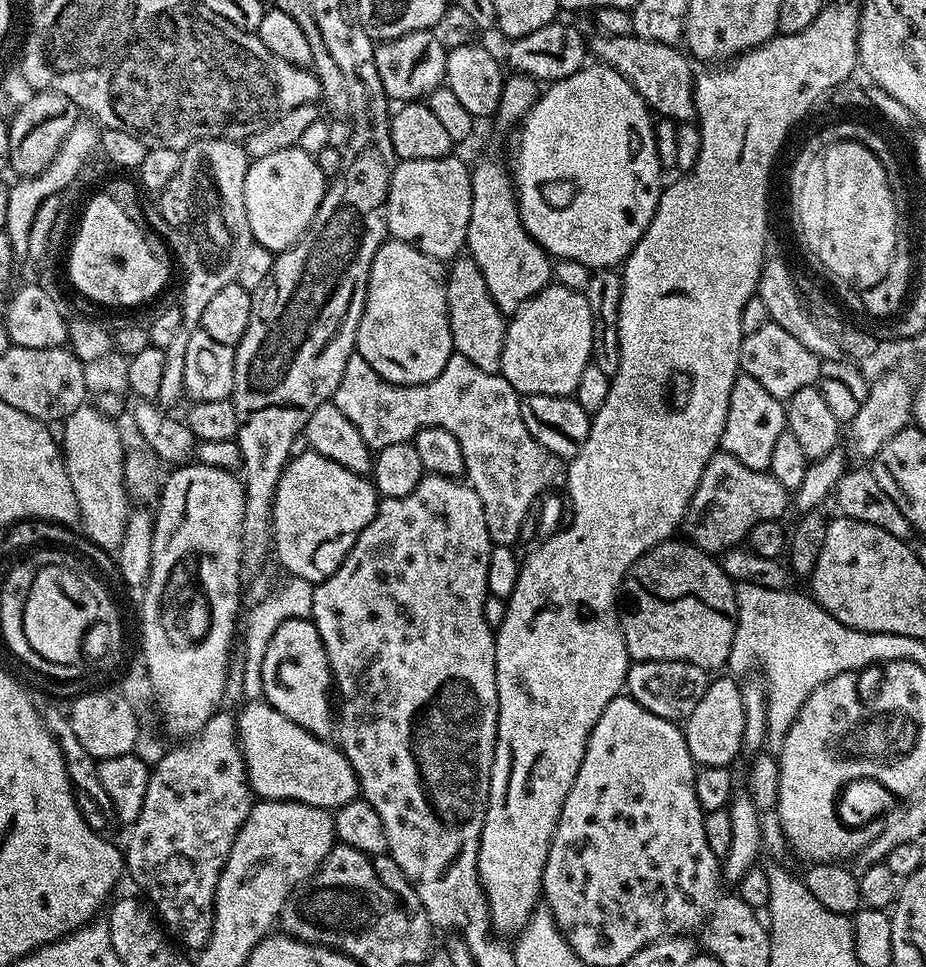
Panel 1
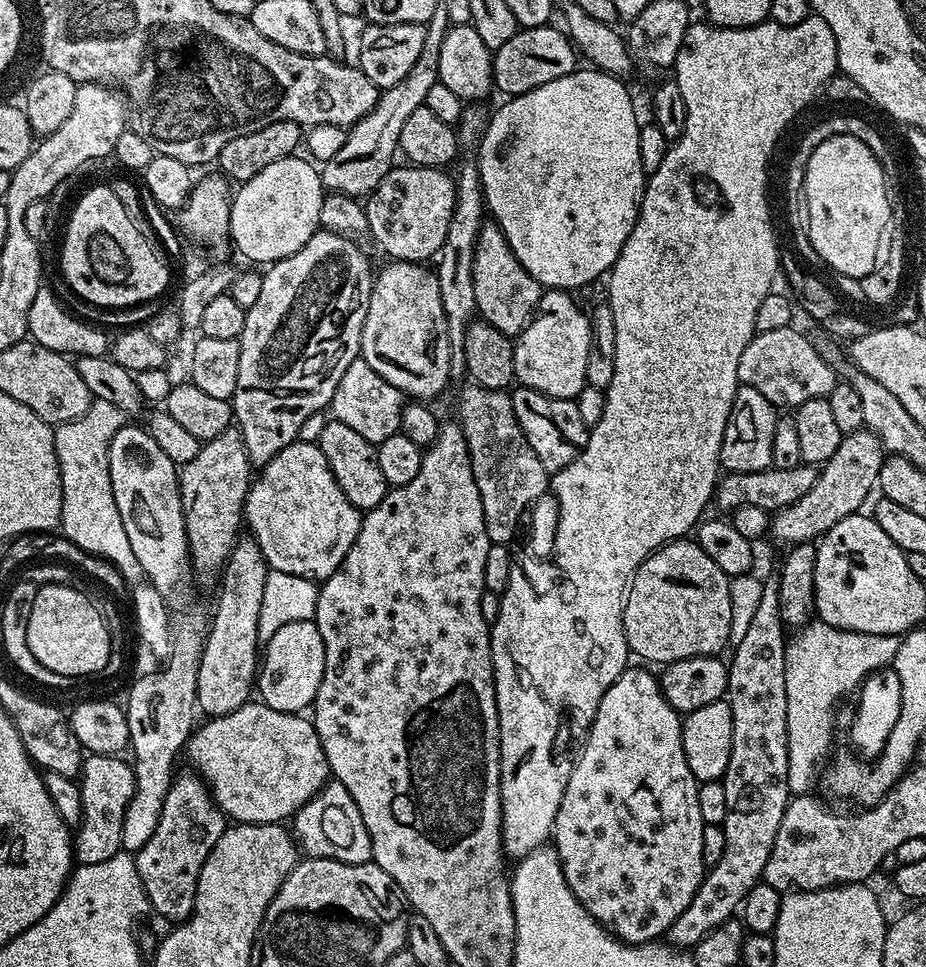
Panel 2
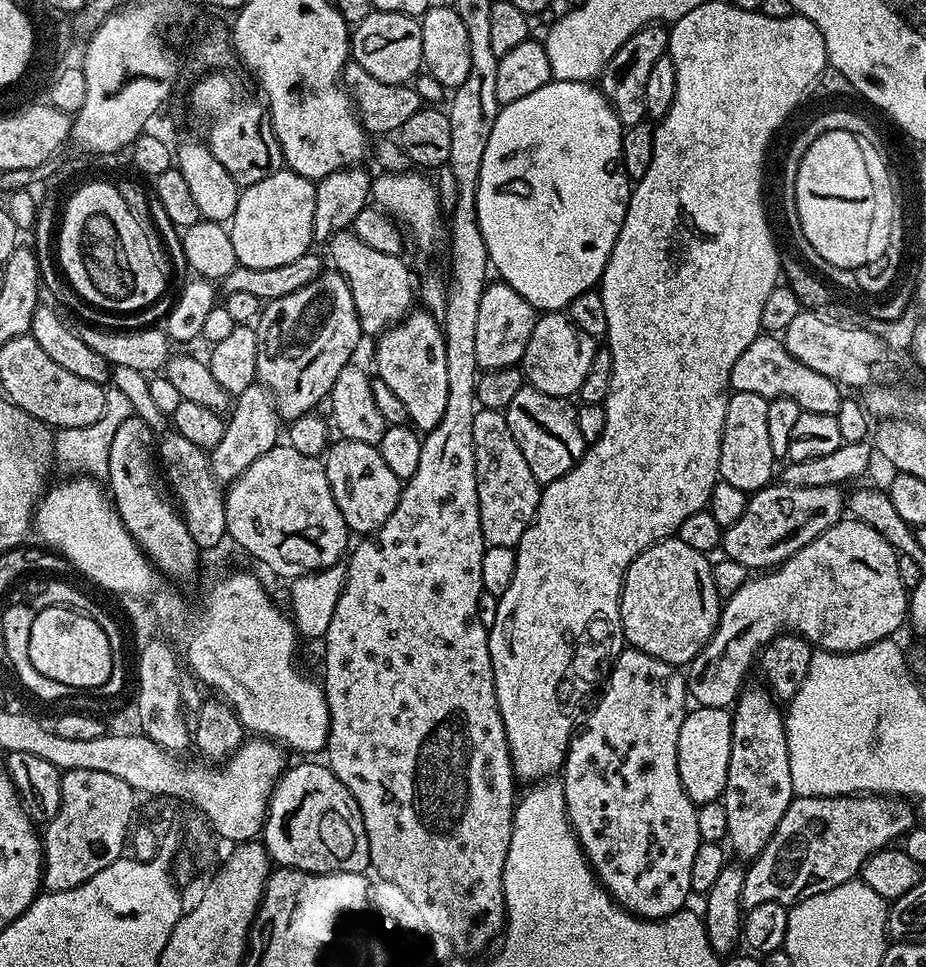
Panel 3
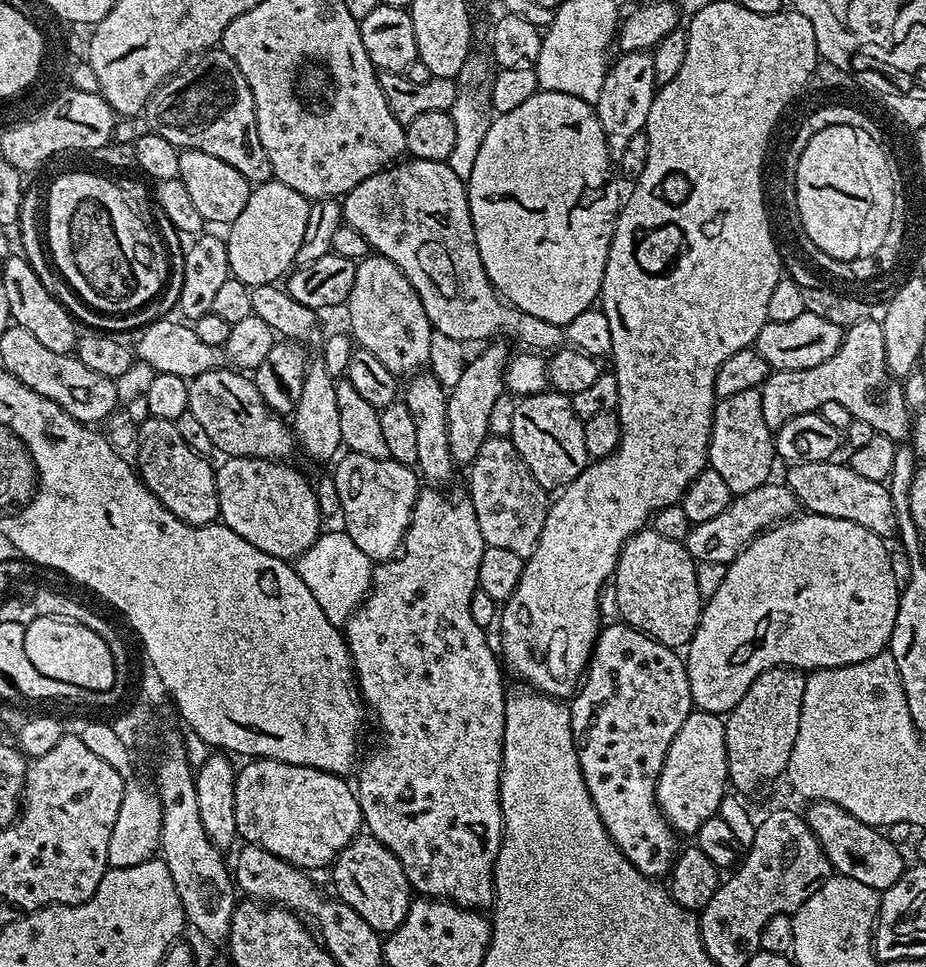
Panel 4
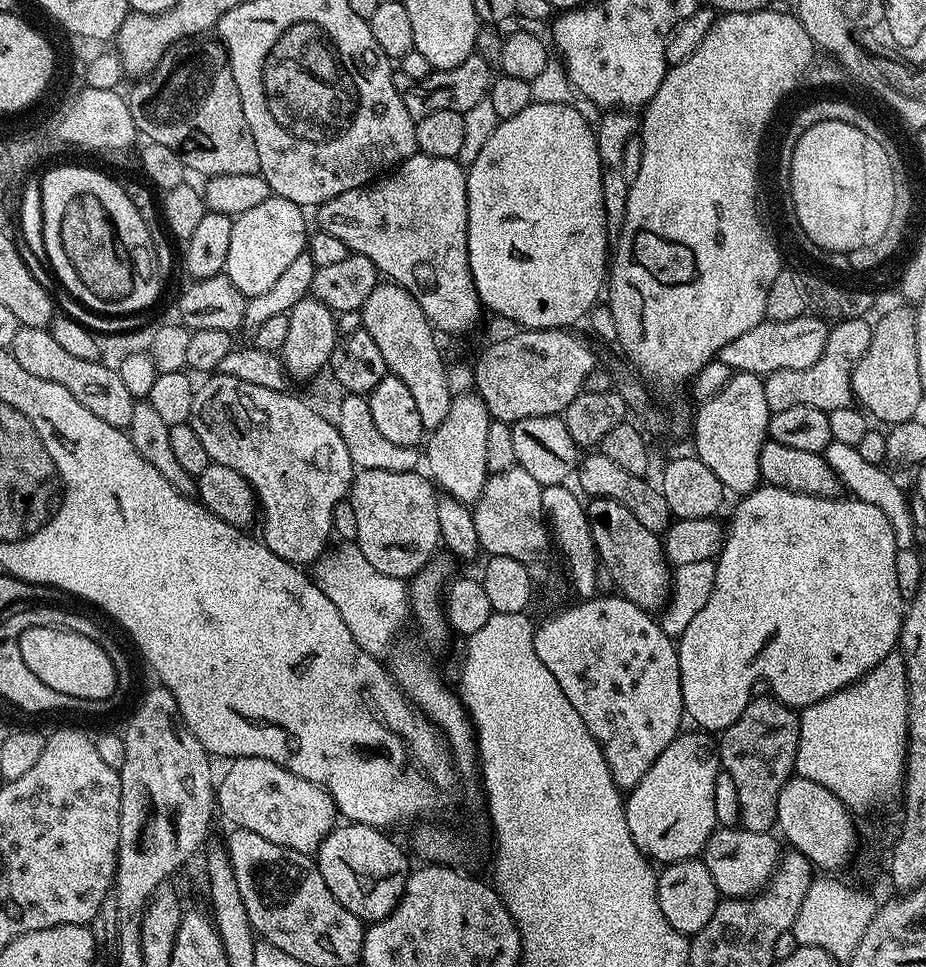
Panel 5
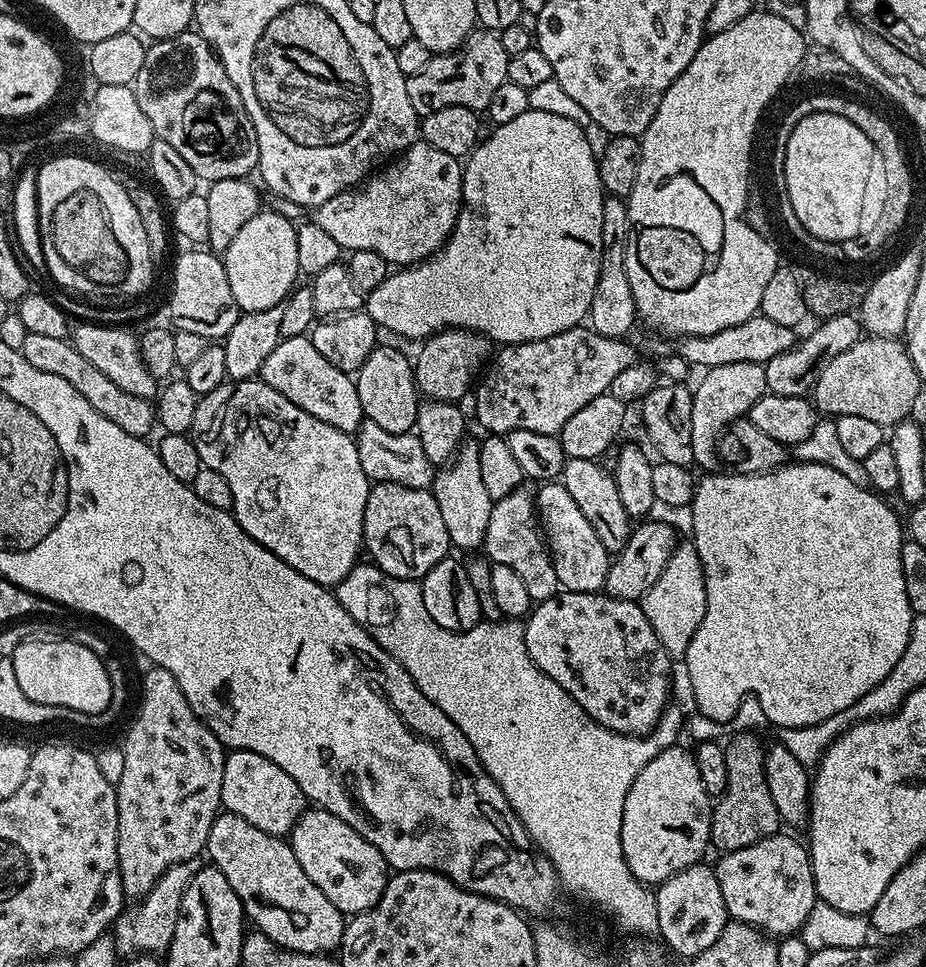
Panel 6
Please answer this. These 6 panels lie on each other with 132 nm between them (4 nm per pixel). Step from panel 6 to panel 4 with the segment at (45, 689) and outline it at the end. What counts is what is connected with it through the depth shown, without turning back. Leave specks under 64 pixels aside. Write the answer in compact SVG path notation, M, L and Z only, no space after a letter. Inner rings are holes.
M37 616L34 622L26 626L26 654L41 674L57 682L94 691L107 689L116 682L117 671L110 646L106 646L106 642L102 642L94 630L73 620Z

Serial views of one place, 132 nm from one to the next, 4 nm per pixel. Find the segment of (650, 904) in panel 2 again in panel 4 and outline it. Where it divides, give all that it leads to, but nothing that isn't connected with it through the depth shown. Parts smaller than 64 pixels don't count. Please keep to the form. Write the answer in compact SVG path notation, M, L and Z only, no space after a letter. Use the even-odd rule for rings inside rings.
M615 623L609 628L608 625L601 627L596 645L592 647L586 675L576 695L571 697L572 733L578 762L582 766L582 778L586 782L586 790L590 790L598 818L602 818L602 826L606 826L618 850L626 854L626 858L643 876L664 878L672 871L672 863L676 861L678 833L656 807L656 783L664 765L666 750L670 750L674 734L678 734L678 726L682 726L682 722L686 722L694 710L688 665L677 649L662 646L629 624Z

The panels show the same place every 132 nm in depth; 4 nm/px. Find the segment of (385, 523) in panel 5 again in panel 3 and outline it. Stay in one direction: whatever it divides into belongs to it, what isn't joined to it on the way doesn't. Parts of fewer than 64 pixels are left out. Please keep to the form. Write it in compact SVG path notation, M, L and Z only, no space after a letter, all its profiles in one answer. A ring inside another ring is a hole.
M343 438L337 441L336 445L333 443L327 449L322 460L334 502L338 502L338 510L342 510L349 533L367 534L378 530L386 518L394 514L394 506L398 506L402 481L396 477L394 470L390 470L390 466L386 466L377 445Z

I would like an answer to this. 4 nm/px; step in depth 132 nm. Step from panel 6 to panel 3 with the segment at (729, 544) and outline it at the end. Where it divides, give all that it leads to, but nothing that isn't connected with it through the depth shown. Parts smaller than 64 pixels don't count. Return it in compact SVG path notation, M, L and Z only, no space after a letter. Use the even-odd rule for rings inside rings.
M844 518L779 567L745 580L741 588L723 601L720 625L707 646L686 668L691 699L701 708L735 705L736 697L745 687L744 675L748 667L757 663L764 645L785 630L805 636L817 649L825 652L857 652L879 640L895 637L896 631L906 624L908 594L902 574L898 574L898 553L890 542L870 525L855 518Z

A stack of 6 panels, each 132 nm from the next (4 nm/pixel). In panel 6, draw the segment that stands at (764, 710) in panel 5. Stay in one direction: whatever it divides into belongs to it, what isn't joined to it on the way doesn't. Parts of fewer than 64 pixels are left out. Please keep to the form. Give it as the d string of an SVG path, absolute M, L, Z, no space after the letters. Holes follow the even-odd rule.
M744 732L732 741L724 744L726 754L726 790L723 796L715 801L712 809L712 839L710 841L717 853L742 850L742 846L754 846L754 842L762 842L762 838L770 838L781 831L782 821L778 814L778 806L774 806L774 798L770 798L770 786L766 786L764 773L765 745L752 732Z

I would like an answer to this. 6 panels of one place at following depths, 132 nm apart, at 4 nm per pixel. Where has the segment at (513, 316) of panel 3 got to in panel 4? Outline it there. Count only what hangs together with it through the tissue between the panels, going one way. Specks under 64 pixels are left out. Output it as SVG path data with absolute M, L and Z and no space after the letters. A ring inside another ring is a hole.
M500 338L493 339L491 342L485 343L484 348L476 357L472 356L467 361L465 368L462 370L462 378L458 384L448 392L447 400L447 441L450 442L450 450L453 461L460 464L470 464L477 456L478 447L481 446L485 438L490 434L488 431L491 407L494 402L498 402L500 396L505 395L504 387L504 367L507 366L510 359L510 351L503 344L505 341Z

